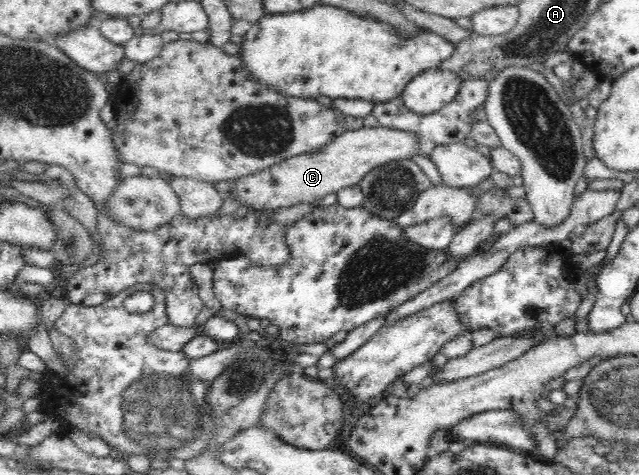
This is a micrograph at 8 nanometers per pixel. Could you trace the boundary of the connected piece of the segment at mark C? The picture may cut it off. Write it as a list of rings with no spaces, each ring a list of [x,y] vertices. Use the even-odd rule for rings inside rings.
[[[383,126],[346,130],[342,136],[319,151],[291,156],[267,171],[234,181],[235,186],[230,193],[237,195],[241,204],[255,211],[309,204],[321,200],[327,194],[337,194],[343,188],[359,185],[375,168],[396,162],[395,160],[411,159],[418,154],[419,148],[420,139],[405,130],[393,130]]]

